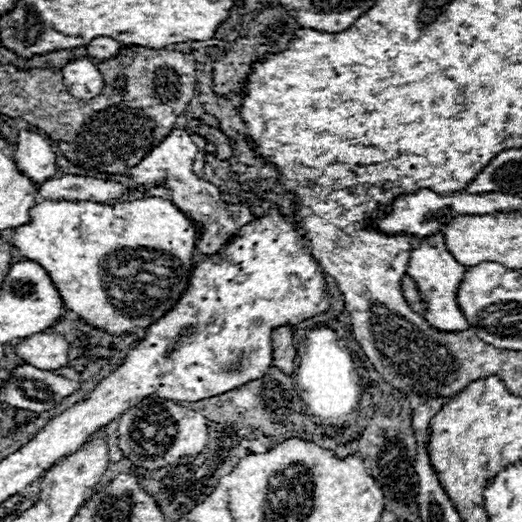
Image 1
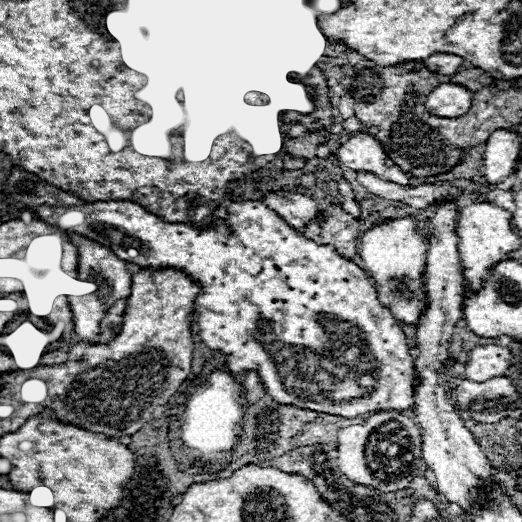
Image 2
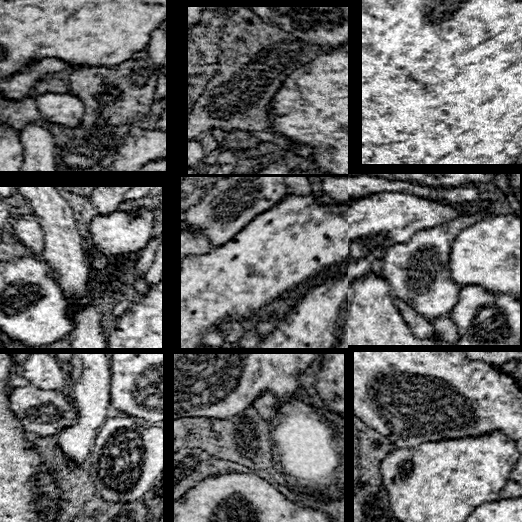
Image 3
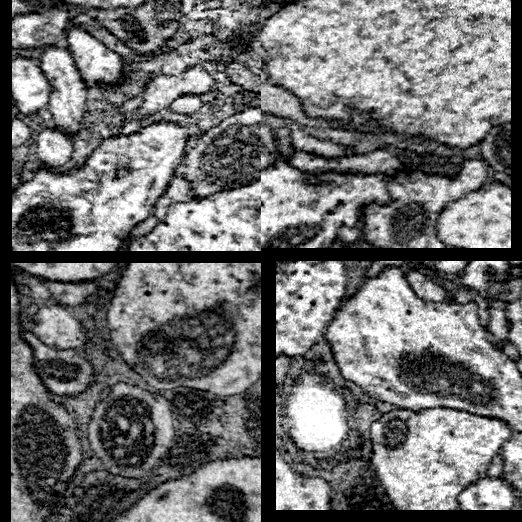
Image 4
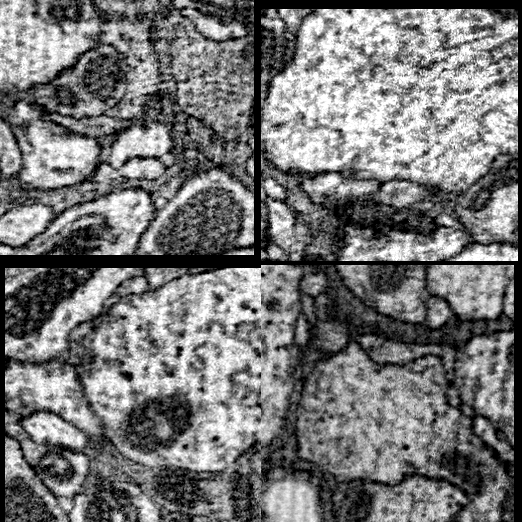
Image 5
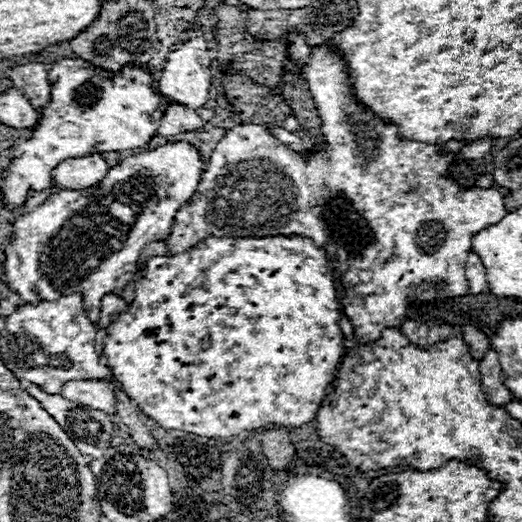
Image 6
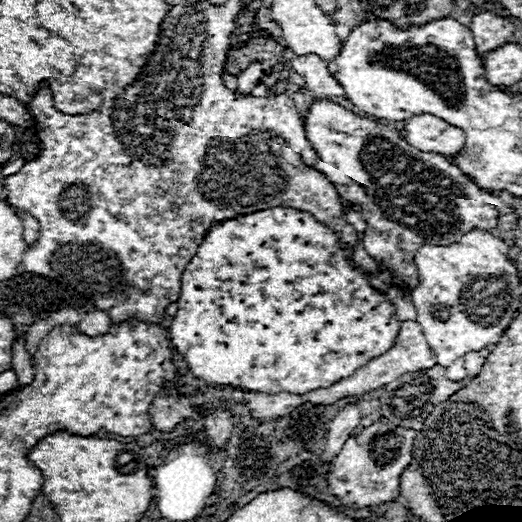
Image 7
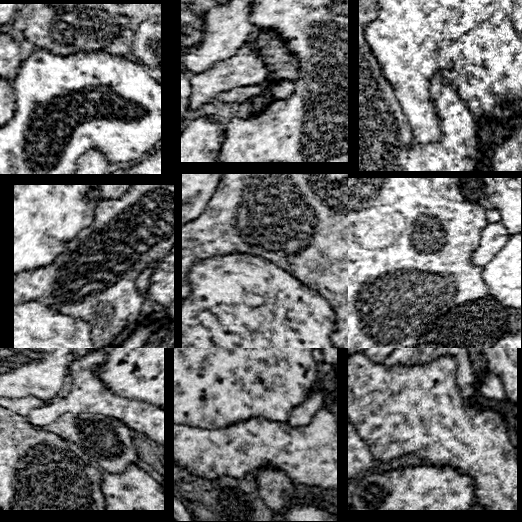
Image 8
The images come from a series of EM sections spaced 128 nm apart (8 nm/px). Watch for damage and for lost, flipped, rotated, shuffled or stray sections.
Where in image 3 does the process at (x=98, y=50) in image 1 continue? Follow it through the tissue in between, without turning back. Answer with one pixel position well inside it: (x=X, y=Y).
(x=17, y=88)

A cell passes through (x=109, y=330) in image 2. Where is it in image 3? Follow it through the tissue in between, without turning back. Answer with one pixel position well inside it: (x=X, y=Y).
(x=421, y=328)

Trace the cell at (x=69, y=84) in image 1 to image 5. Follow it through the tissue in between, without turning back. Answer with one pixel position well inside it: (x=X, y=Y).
(x=53, y=159)

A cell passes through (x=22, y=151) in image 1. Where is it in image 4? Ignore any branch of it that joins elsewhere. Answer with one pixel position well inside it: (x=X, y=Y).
(x=29, y=89)

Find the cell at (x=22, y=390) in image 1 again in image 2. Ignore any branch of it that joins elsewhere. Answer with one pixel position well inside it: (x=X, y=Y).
(x=490, y=402)

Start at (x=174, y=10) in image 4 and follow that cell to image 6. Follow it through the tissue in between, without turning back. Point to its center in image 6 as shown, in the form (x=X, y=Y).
(x=123, y=29)

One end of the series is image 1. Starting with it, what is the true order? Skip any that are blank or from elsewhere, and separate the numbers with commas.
1, 2, 3, 4, 5, 6, 7, 8

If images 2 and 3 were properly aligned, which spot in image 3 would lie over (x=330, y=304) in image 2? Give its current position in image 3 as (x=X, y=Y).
(x=206, y=312)

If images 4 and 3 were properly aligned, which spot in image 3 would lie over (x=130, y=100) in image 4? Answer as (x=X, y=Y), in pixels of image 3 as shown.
(x=104, y=152)

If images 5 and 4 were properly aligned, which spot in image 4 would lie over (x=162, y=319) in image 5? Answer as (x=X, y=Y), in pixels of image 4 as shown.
(x=195, y=238)

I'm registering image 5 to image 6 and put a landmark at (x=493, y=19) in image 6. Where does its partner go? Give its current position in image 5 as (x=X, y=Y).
(x=451, y=43)

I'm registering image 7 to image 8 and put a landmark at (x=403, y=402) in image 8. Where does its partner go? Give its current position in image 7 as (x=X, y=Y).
(x=98, y=382)

